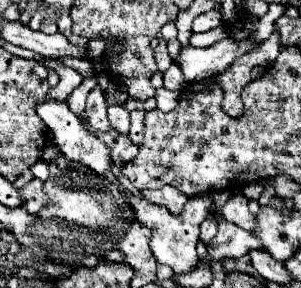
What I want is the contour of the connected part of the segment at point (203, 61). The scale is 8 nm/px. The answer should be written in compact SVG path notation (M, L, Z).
M226 37L210 47L196 49L196 47L182 47L178 65L182 67L184 81L202 81L210 79L214 73L224 73L230 69L230 65L242 57L244 53L258 47L258 41L254 37L234 41L232 37Z

